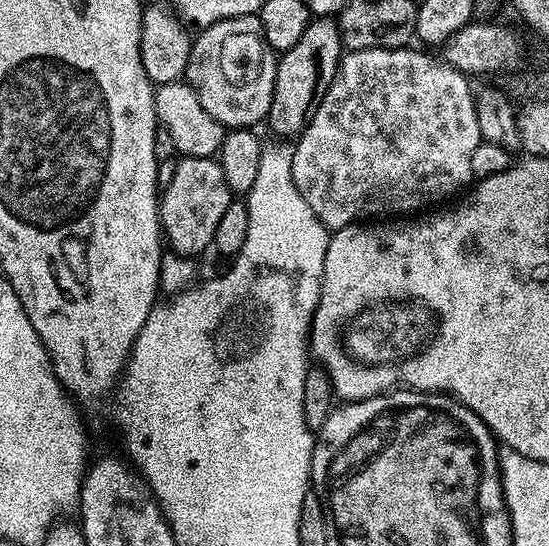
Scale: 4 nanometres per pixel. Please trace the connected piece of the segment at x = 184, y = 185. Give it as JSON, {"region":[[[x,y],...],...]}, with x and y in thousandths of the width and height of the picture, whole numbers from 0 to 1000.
{"region":[[[332,288],[313,335],[293,348],[288,370],[288,403],[295,408],[301,447],[332,471],[359,473],[359,463],[388,451],[393,414],[408,386],[415,386],[421,366],[408,313],[390,288]]]}

